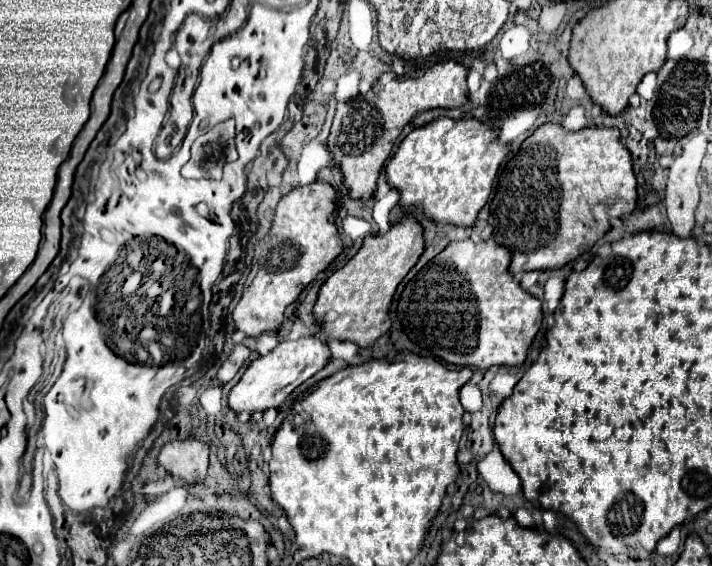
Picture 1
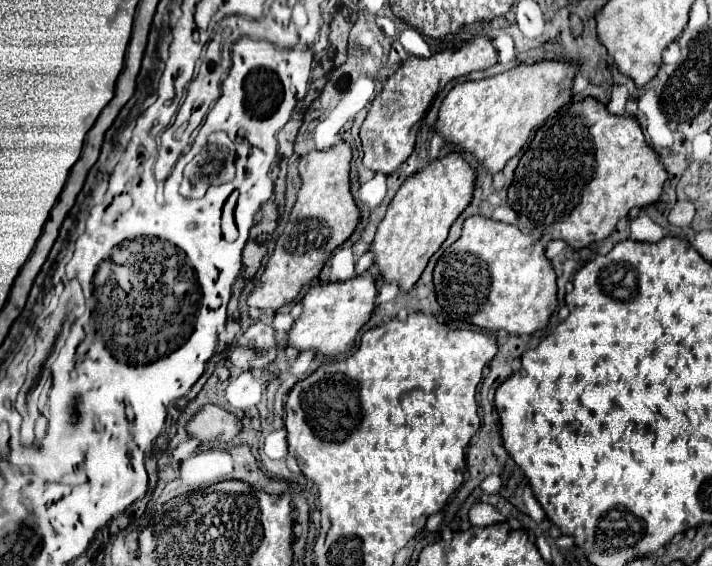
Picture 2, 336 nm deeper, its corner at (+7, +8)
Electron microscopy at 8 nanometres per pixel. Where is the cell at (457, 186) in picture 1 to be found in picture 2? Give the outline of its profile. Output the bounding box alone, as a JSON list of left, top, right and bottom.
[435,60,579,174]

